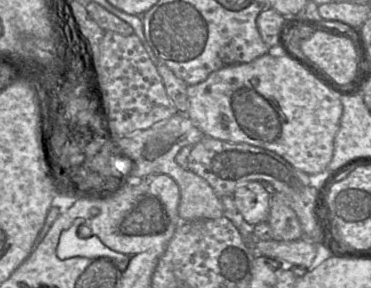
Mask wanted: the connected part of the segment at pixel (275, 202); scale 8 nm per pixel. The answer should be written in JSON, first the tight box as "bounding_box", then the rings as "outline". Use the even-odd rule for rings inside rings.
{"bounding_box":[268,192,303,241],"outline":[[[273,192],[270,197],[270,213],[268,224],[272,230],[272,239],[277,241],[292,241],[302,237],[303,231],[295,211],[290,206],[288,198]]]}

